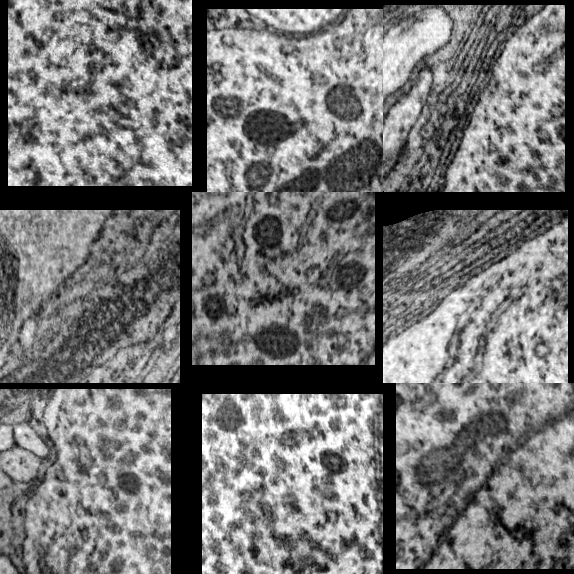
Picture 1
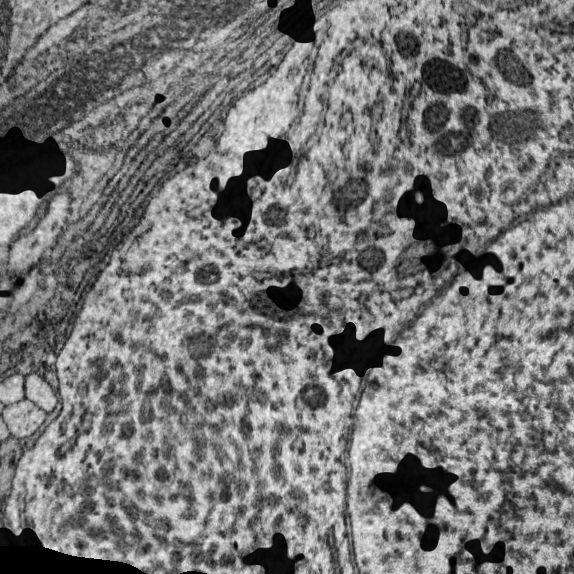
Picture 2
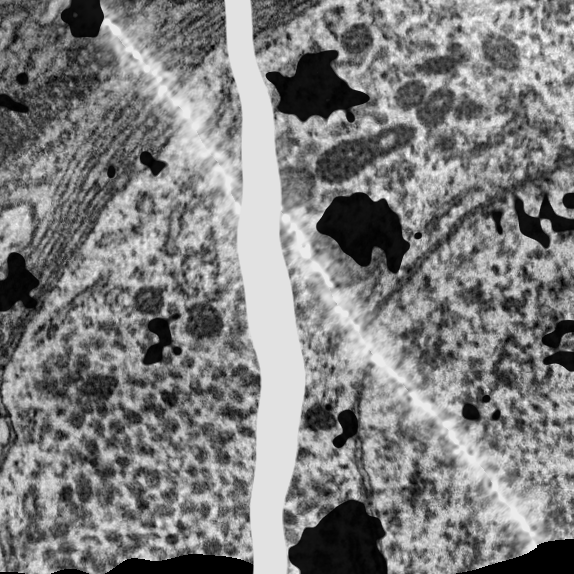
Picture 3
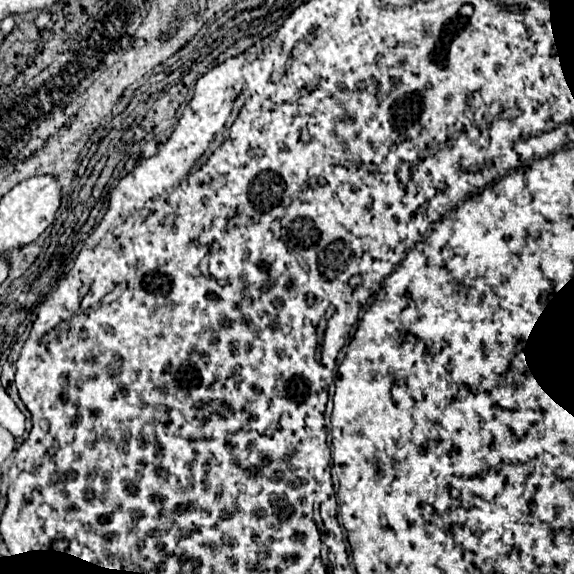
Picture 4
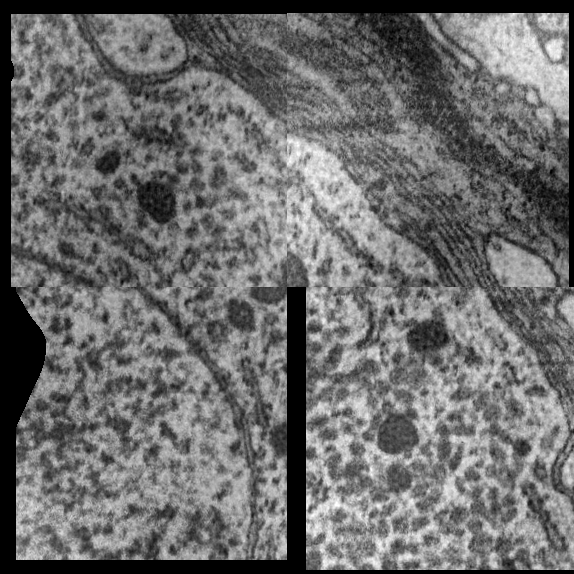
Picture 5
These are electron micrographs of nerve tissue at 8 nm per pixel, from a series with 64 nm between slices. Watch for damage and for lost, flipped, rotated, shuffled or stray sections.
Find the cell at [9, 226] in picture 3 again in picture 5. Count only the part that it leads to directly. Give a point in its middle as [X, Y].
[524, 277]

